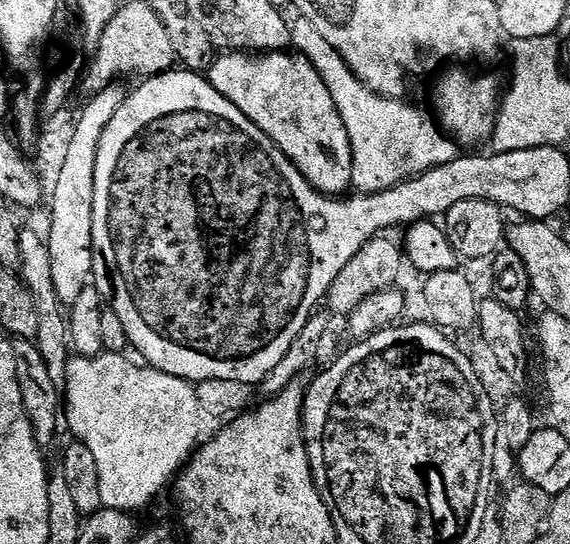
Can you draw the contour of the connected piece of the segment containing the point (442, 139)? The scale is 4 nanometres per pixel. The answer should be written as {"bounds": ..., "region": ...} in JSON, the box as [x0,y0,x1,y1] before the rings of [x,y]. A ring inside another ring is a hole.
{"bounds":[292,17,460,194],"region":[[[299,17],[292,26],[292,46],[301,57],[318,69],[336,108],[342,111],[344,126],[348,128],[348,138],[352,144],[353,189],[358,194],[379,194],[391,190],[407,176],[425,174],[437,166],[452,164],[460,157],[460,147],[445,130],[441,129],[429,113],[413,118],[402,114],[403,103],[397,98],[381,98],[371,92],[346,66],[346,62],[316,32],[316,24]]]}

